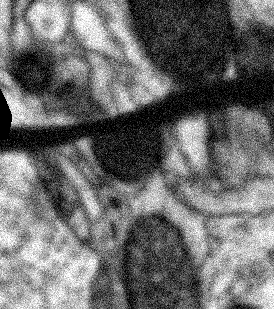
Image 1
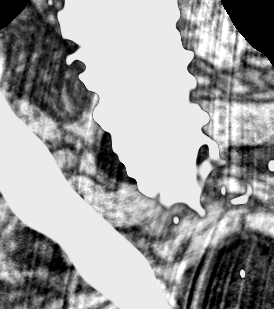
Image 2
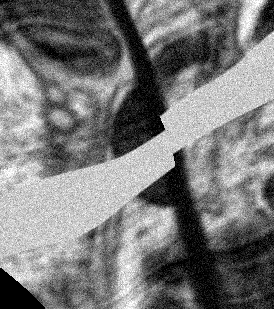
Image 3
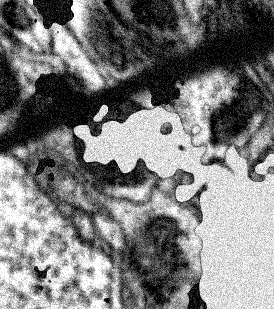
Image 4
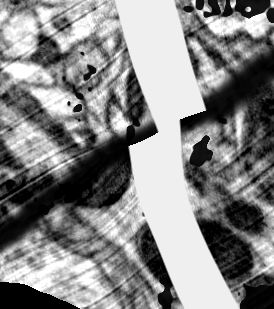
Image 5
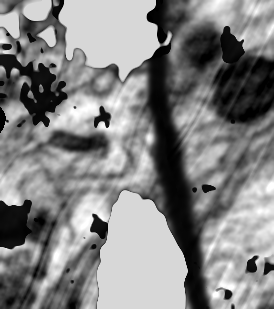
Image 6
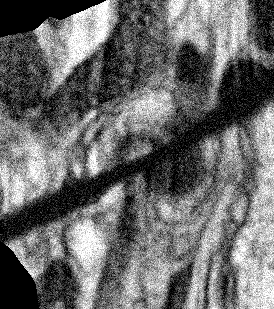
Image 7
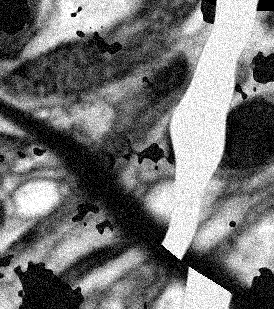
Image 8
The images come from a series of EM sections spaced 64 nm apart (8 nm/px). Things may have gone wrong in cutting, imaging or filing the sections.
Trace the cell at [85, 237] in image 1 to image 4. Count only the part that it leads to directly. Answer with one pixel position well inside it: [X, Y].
[86, 228]

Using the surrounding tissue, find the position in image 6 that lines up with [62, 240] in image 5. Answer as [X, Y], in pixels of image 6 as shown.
[226, 203]

